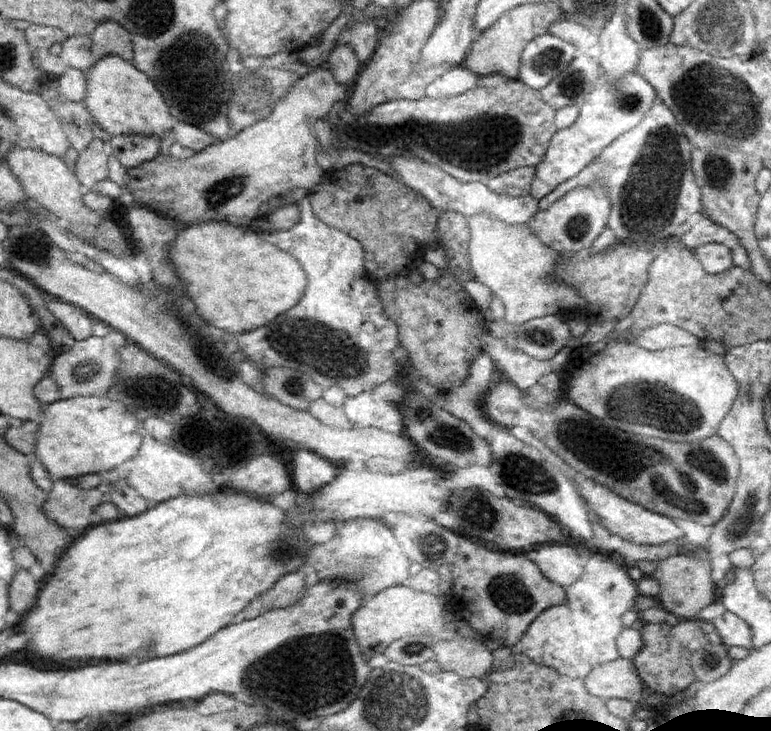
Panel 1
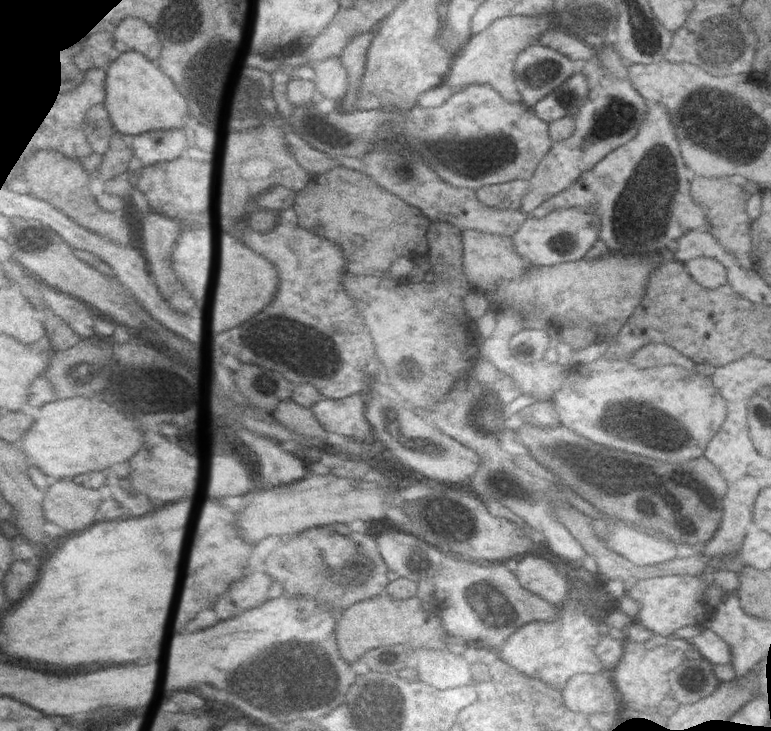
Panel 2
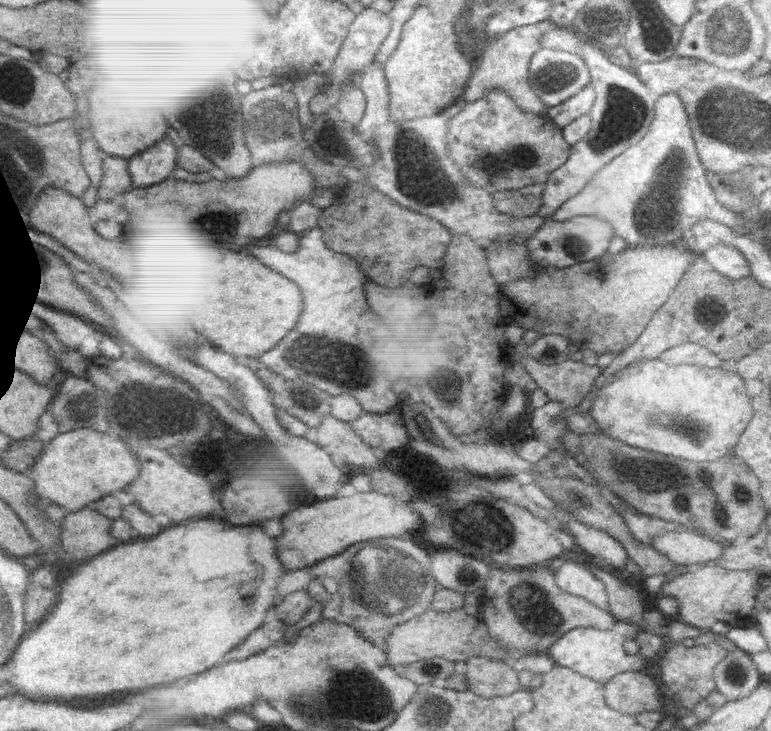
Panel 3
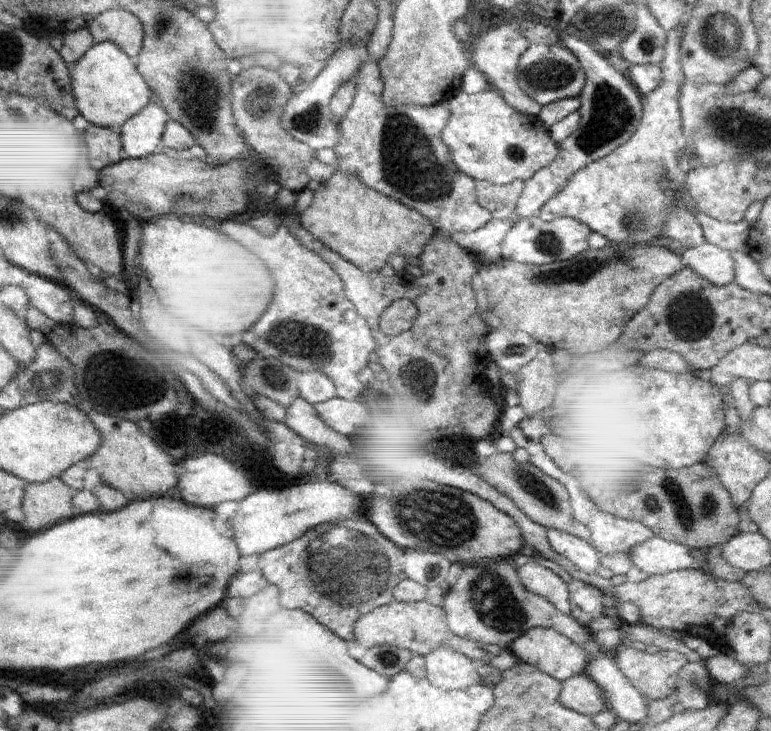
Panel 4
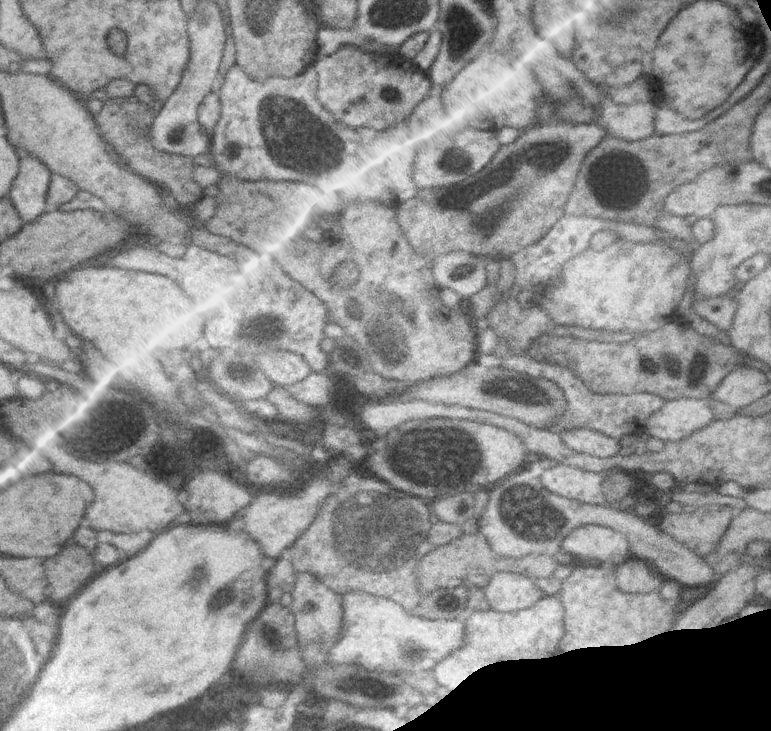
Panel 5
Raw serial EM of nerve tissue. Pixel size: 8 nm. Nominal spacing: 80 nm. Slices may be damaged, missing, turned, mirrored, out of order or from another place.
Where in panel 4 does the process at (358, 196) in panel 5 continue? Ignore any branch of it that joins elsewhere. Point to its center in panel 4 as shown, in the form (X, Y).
(487, 242)

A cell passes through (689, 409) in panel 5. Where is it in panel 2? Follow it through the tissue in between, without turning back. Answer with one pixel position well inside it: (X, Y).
(643, 550)

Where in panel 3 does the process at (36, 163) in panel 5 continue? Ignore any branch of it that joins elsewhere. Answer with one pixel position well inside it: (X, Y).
(153, 167)

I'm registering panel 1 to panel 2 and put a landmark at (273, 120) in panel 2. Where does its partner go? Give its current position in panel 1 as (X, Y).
(285, 118)

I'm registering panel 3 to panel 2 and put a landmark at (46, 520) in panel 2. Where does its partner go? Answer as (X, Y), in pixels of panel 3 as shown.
(67, 549)

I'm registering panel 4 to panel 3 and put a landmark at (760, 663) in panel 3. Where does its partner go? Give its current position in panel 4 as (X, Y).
(720, 671)

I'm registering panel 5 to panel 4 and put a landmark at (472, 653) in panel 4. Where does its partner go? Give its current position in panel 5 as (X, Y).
(526, 570)

